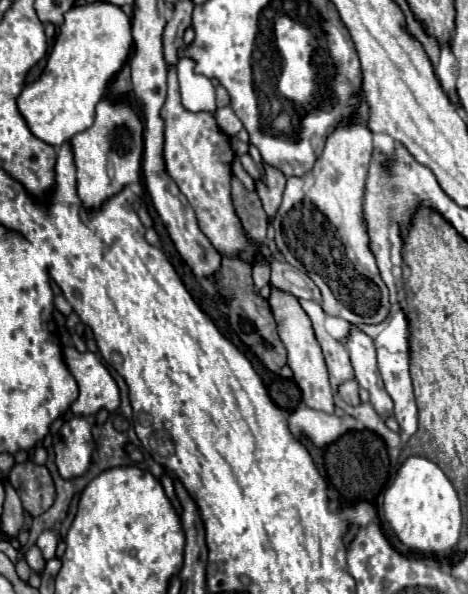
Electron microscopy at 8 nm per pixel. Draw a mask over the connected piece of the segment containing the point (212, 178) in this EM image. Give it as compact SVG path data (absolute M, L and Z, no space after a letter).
M169 68L167 78L167 100L161 108L161 118L165 124L165 142L163 142L163 160L169 178L179 186L179 190L187 196L193 206L199 228L211 240L211 244L227 258L241 258L249 264L257 262L273 262L273 254L269 246L263 242L261 246L249 240L243 232L243 226L235 214L235 206L231 202L231 162L235 152L231 148L231 138L221 132L213 114L207 112L189 112L183 108L179 98L179 84L175 68Z

